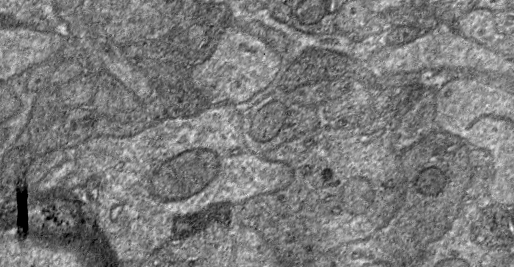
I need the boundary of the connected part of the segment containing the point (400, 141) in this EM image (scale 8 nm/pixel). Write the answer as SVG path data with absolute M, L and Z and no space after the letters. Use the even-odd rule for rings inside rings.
M425 89L419 100L404 114L393 138L392 146L401 154L438 129L435 123L436 89Z

